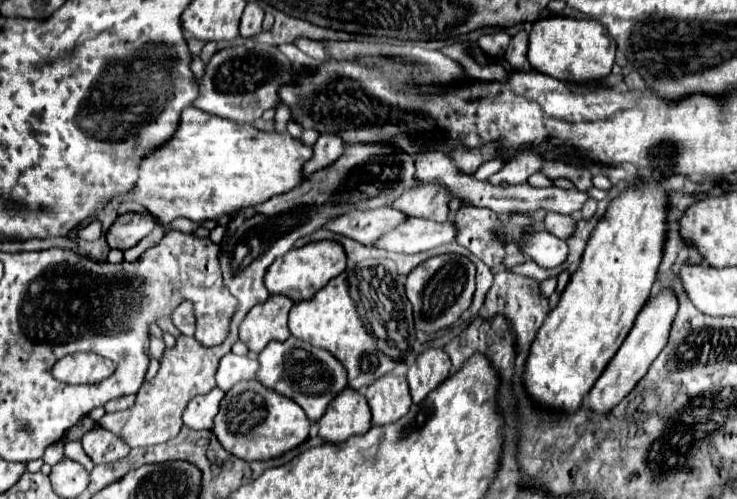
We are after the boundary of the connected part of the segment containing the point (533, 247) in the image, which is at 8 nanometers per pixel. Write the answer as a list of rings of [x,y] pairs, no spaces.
[[[543,229],[535,231],[535,235],[527,239],[527,247],[519,247],[519,251],[529,255],[541,267],[557,267],[567,257],[565,241]]]

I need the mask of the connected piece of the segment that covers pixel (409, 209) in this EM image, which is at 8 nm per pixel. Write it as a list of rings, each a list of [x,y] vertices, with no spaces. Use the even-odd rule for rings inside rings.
[[[421,183],[409,195],[401,195],[393,207],[403,211],[409,217],[423,217],[433,221],[449,219],[449,201],[451,195],[439,187],[439,183]]]

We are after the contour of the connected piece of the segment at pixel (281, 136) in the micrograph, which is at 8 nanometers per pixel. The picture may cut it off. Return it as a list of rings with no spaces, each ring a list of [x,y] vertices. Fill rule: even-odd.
[[[197,107],[183,109],[179,127],[171,137],[171,141],[155,149],[139,163],[139,181],[135,189],[119,199],[119,201],[137,201],[147,211],[151,211],[161,219],[159,228],[155,228],[136,246],[124,251],[124,260],[135,261],[147,249],[157,245],[171,225],[171,221],[177,217],[187,217],[191,221],[217,219],[221,215],[231,215],[245,207],[255,207],[259,203],[265,203],[273,195],[281,195],[295,189],[305,179],[303,163],[309,161],[311,155],[313,147],[291,137],[287,131],[261,131],[249,123],[231,123],[229,119],[219,119],[211,113],[199,111]]]

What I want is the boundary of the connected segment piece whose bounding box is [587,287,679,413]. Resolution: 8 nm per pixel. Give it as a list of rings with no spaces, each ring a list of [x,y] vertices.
[[[671,287],[659,289],[649,301],[647,305],[641,309],[641,313],[635,319],[633,329],[629,331],[629,335],[625,337],[623,345],[619,347],[619,351],[613,355],[613,359],[607,363],[607,367],[603,369],[603,373],[599,375],[599,379],[595,381],[593,389],[589,391],[589,407],[597,413],[607,413],[611,411],[611,407],[615,407],[635,385],[637,381],[647,373],[649,365],[657,359],[657,355],[663,351],[663,347],[667,345],[669,339],[669,329],[671,323],[675,319],[679,307],[679,299],[675,295],[675,291]]]

